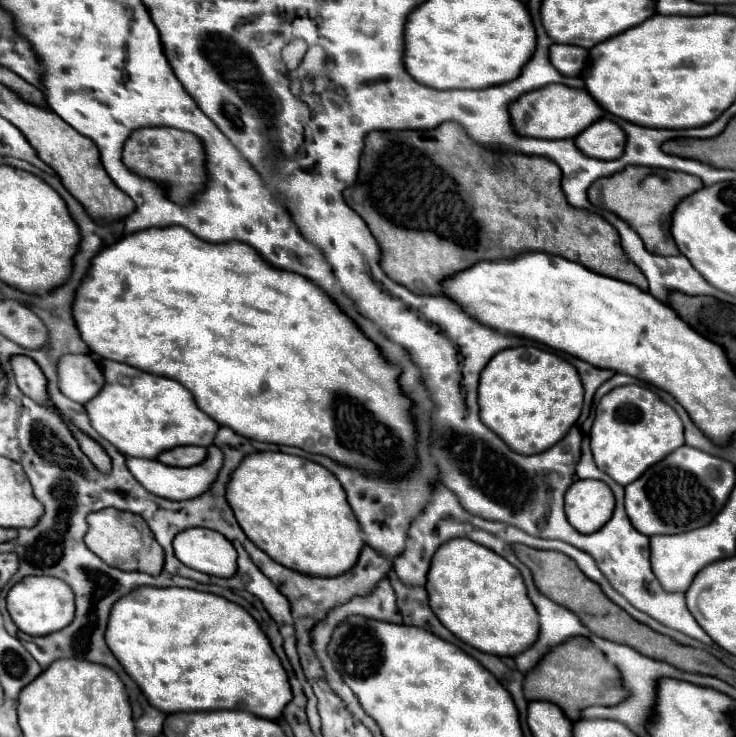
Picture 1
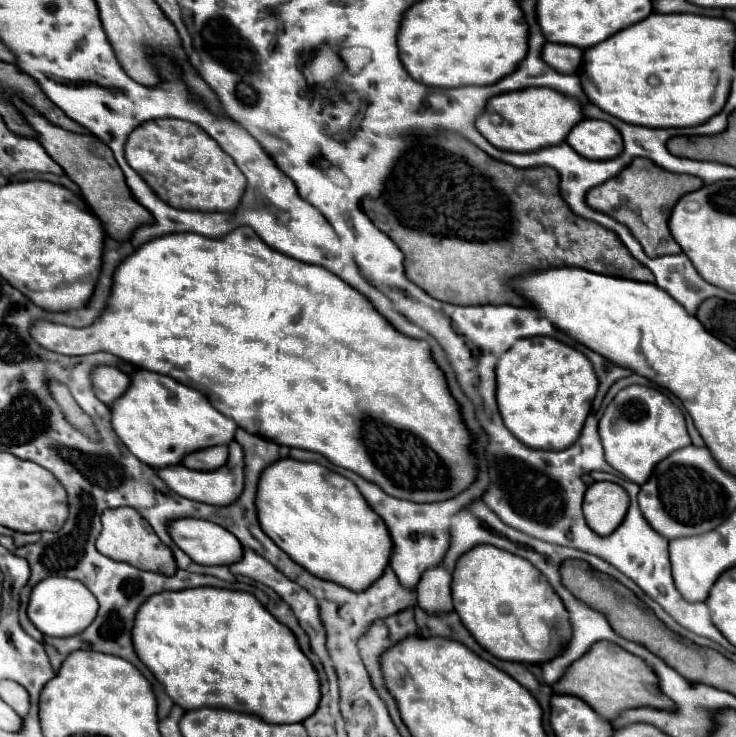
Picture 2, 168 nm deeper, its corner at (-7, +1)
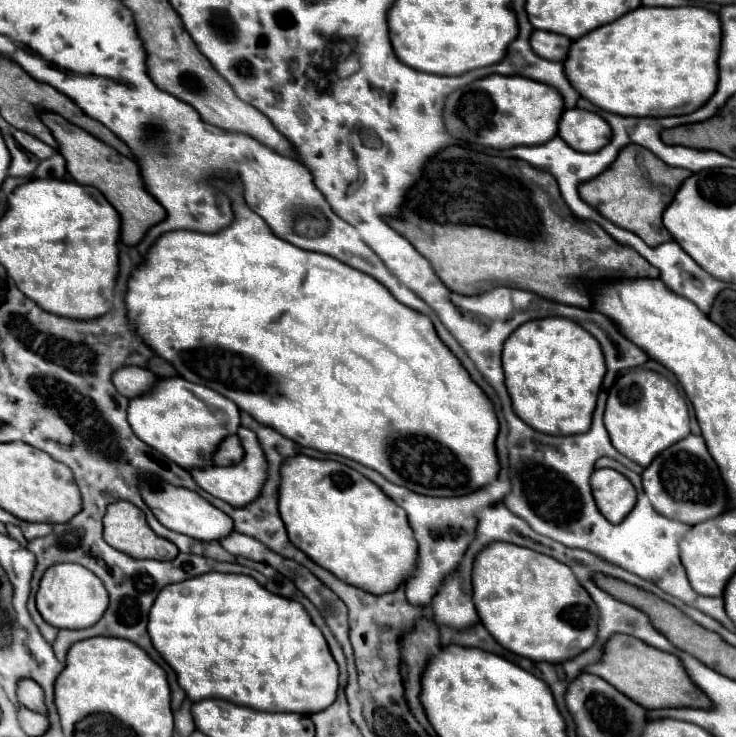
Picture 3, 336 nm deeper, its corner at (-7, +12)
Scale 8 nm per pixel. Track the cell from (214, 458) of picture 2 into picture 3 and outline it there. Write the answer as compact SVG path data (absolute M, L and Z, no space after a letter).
M228 436L216 450L214 454L214 464L216 466L232 466L238 464L244 458L244 448L240 444L238 436Z

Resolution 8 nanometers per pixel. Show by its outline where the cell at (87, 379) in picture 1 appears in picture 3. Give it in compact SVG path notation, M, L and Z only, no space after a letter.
M126 366L120 368L114 374L114 386L118 388L118 392L126 398L134 398L134 396L142 396L142 392L148 392L154 382L158 380L156 374L152 374L150 370L138 368L138 366Z

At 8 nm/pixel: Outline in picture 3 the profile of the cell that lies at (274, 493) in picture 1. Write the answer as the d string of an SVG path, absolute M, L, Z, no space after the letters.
M294 456L282 466L282 482L278 490L278 506L280 516L286 524L290 542L306 552L318 566L334 572L342 582L354 584L370 594L392 592L398 584L404 584L416 568L418 562L418 542L414 540L414 532L406 520L406 512L390 500L372 480L366 480L360 472L352 470L334 460L316 460L308 456Z

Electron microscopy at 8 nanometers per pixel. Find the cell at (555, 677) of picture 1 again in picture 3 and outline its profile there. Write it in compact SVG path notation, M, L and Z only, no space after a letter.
M614 634L604 648L602 660L594 666L588 666L586 672L608 680L614 688L618 688L628 698L632 698L634 702L650 710L654 708L704 708L704 710L712 708L710 698L690 680L678 656L670 652L662 652L654 646L648 646L646 642L634 636Z

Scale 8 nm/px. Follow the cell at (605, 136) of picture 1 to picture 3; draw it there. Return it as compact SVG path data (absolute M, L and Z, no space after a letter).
M564 110L558 122L558 136L578 152L598 152L610 142L610 126L594 112Z

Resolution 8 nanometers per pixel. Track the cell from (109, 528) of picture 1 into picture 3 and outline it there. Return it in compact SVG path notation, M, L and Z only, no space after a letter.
M114 502L108 506L104 516L104 540L116 550L132 556L132 558L154 558L154 560L174 560L178 556L178 548L154 534L154 530L146 524L146 518L140 508L130 502Z

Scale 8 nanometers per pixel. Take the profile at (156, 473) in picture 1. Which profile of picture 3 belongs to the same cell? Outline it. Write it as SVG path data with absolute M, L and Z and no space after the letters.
M244 426L238 428L238 436L240 436L244 452L246 452L244 460L240 464L226 466L226 468L212 466L212 468L204 468L204 470L190 470L190 474L198 482L198 486L202 490L206 490L208 494L214 494L214 498L220 498L234 508L244 508L246 504L250 504L250 500L258 498L258 492L262 490L262 486L268 478L268 462L262 452L262 446L258 444L258 438L254 436L254 432L250 428L244 428Z

